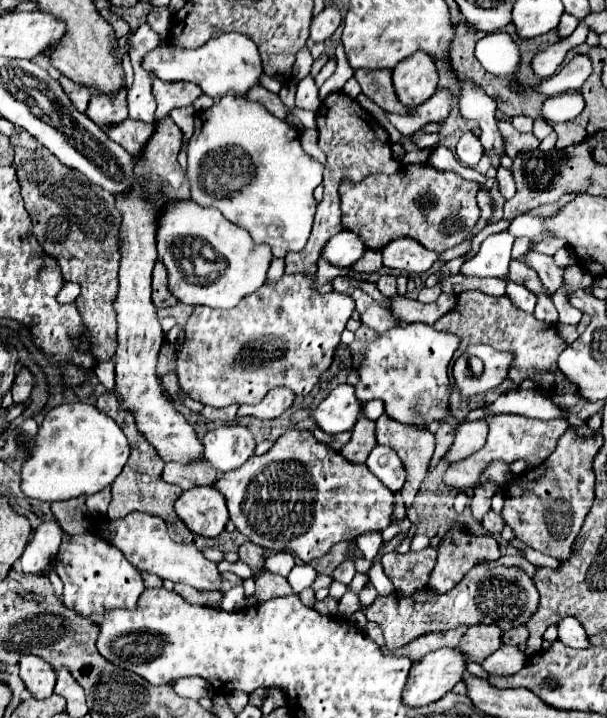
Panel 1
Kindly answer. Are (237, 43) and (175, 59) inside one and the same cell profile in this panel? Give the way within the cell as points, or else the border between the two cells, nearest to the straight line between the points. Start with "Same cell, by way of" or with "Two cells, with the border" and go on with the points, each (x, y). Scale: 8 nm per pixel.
Same cell, by way of (195, 67)

